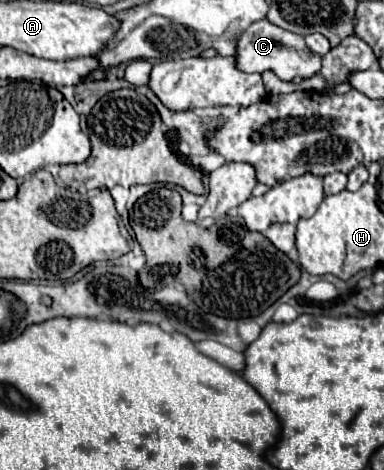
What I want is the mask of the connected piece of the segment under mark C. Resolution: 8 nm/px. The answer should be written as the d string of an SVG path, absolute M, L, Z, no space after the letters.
M261 19L251 27L247 27L241 39L237 41L237 67L245 73L263 73L271 69L283 81L293 81L293 77L311 79L321 69L321 55L313 53L305 45L305 39L301 35L285 31L269 23L267 19Z

